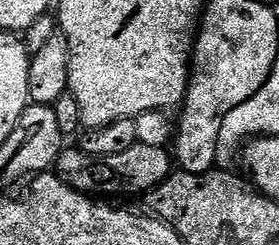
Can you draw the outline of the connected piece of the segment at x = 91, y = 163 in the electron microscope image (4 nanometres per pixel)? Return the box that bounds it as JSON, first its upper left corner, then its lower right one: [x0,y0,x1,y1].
[54,143,173,197]

